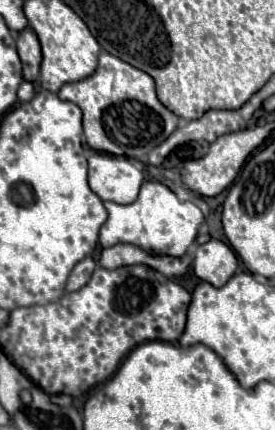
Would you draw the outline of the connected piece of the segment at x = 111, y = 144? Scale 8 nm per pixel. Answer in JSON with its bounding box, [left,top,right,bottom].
[58,51,178,163]

